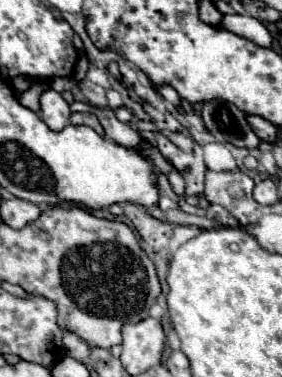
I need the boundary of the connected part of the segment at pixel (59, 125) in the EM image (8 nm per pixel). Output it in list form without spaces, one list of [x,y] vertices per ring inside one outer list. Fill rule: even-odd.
[[[47,90],[41,96],[41,112],[39,112],[41,120],[55,132],[63,130],[63,126],[67,126],[71,110],[67,106],[67,102],[63,100],[63,96],[55,90]]]

